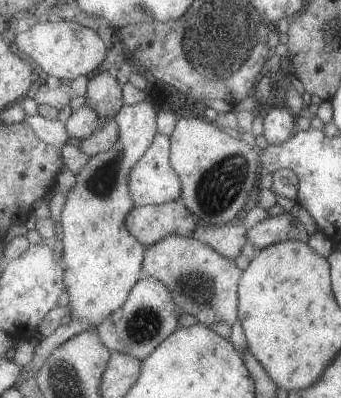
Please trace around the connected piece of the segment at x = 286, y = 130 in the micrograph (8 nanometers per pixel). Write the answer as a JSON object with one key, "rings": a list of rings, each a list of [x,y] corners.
{"rings":[[[274,108],[263,117],[263,135],[269,144],[278,145],[290,139],[298,128],[290,108]]]}

